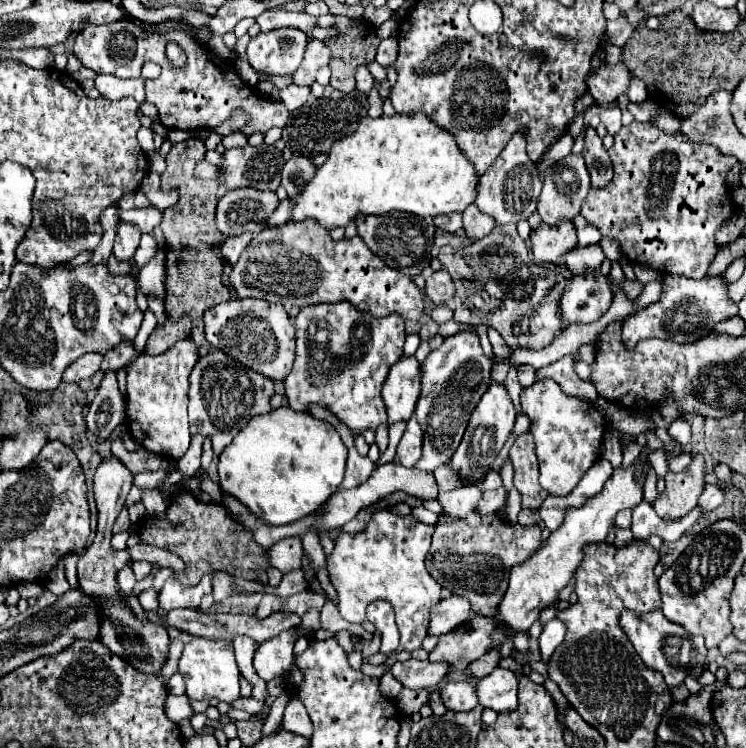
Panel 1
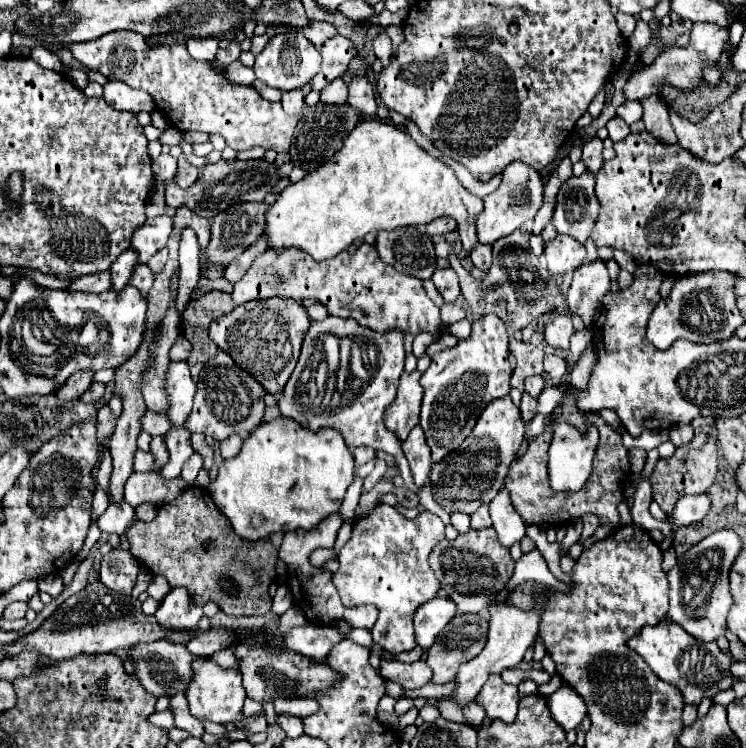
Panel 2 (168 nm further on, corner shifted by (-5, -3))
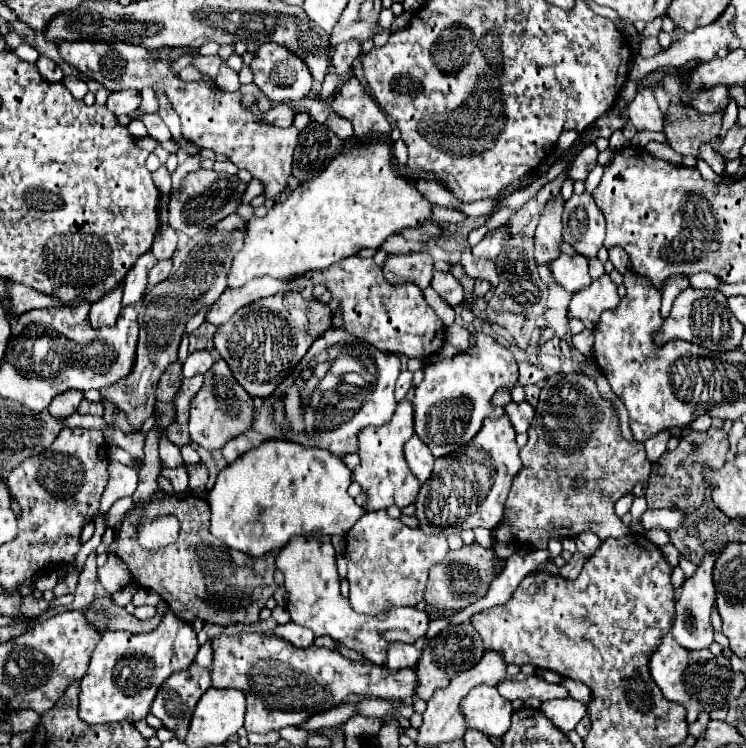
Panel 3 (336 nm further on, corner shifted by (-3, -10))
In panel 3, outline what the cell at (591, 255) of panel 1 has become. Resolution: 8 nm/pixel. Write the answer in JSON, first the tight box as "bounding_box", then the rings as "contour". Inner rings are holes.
{"bounding_box":[569,275,621,329],"contour":[[[603,275],[601,279],[595,279],[585,291],[573,295],[569,313],[571,317],[581,319],[587,329],[595,329],[601,313],[607,309],[617,309],[619,301],[621,297],[617,293],[617,285],[609,279],[609,275]]]}

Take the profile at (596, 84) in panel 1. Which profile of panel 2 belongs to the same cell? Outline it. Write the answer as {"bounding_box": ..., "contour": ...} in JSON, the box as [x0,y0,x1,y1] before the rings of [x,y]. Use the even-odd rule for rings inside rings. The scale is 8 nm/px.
{"bounding_box":[623,22,729,100],"contour":[[[695,22],[693,30],[691,30],[691,42],[687,48],[665,50],[649,68],[641,66],[631,74],[631,78],[627,80],[627,84],[623,88],[625,100],[641,100],[645,96],[659,94],[659,88],[663,86],[663,82],[671,84],[675,88],[693,88],[701,80],[701,70],[705,66],[719,62],[721,50],[727,40],[729,40],[729,28],[717,26],[713,22]]]}

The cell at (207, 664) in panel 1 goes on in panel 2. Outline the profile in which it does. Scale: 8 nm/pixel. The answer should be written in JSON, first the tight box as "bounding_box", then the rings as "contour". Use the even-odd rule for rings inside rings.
{"bounding_box":[187,658,245,724],"contour":[[[197,658],[191,664],[193,676],[187,684],[187,702],[189,702],[189,712],[199,718],[199,720],[211,720],[217,724],[231,724],[239,722],[245,716],[241,714],[243,700],[245,700],[245,688],[241,686],[241,672],[239,668],[221,668],[213,660],[207,658]]]}

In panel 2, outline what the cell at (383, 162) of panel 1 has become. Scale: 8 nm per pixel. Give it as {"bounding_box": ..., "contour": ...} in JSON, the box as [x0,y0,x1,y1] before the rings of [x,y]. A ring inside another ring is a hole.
{"bounding_box":[267,120,483,260],"contour":[[[363,120],[343,142],[343,148],[335,152],[321,168],[309,172],[303,180],[289,184],[277,198],[277,202],[267,212],[267,236],[271,248],[283,250],[287,246],[297,246],[311,254],[315,260],[327,260],[337,256],[357,238],[363,238],[373,230],[395,230],[399,226],[429,224],[441,216],[451,216],[457,222],[463,248],[469,252],[477,244],[475,214],[483,208],[483,200],[473,196],[455,176],[455,172],[431,156],[427,150],[417,146],[407,130],[397,128],[391,122]]]}

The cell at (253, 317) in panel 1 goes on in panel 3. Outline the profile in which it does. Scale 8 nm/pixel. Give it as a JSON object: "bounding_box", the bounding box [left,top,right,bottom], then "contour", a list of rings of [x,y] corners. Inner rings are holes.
{"bounding_box":[215,291,333,397],"contour":[[[299,291],[285,295],[263,297],[247,307],[241,307],[225,325],[215,331],[215,349],[233,371],[237,383],[249,391],[251,397],[269,397],[275,387],[289,375],[303,359],[307,349],[331,325],[333,311],[327,303],[317,299],[303,299]]]}

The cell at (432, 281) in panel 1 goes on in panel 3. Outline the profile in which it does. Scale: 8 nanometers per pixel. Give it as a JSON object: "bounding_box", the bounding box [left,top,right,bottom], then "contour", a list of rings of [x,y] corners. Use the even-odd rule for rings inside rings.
{"bounding_box":[431,271,465,307],"contour":[[[435,271],[435,273],[433,273],[431,287],[433,287],[451,307],[461,305],[463,299],[465,299],[465,293],[463,293],[463,287],[461,287],[459,279],[455,279],[451,273]]]}

